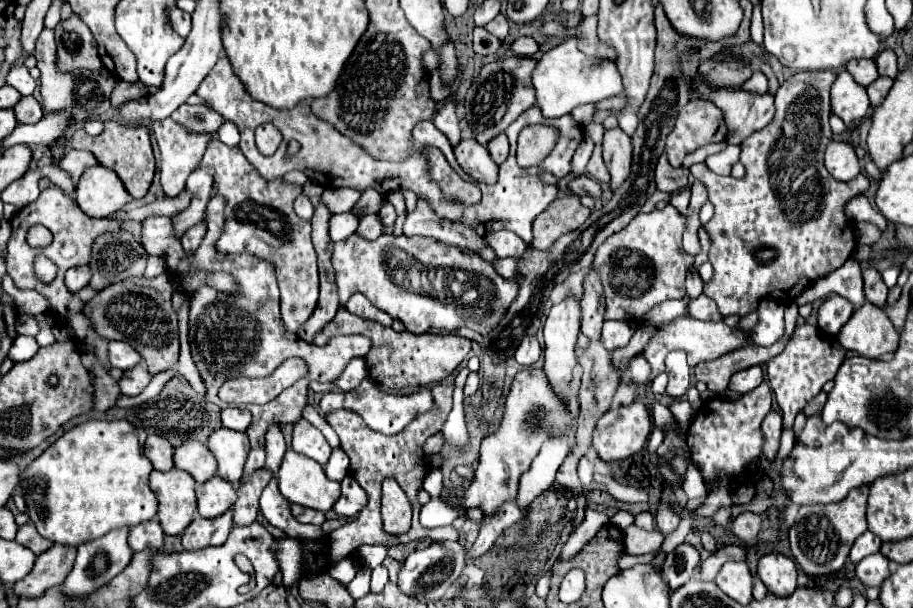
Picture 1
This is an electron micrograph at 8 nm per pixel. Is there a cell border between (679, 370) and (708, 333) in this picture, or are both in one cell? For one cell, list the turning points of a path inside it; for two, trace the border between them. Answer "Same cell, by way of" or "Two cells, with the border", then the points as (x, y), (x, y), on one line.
Two cells, with the border (666, 371), (664, 361), (667, 354), (673, 350), (684, 350), (689, 366), (693, 368)

